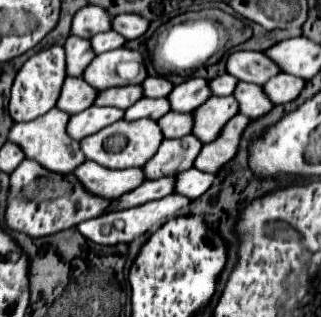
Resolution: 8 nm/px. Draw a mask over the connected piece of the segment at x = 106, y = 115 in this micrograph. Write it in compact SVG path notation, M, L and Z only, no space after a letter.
M91 106L75 116L71 116L69 124L67 124L67 132L73 140L81 140L89 134L95 134L99 130L103 130L105 126L121 120L125 114L125 110L119 108L99 108L99 106Z

